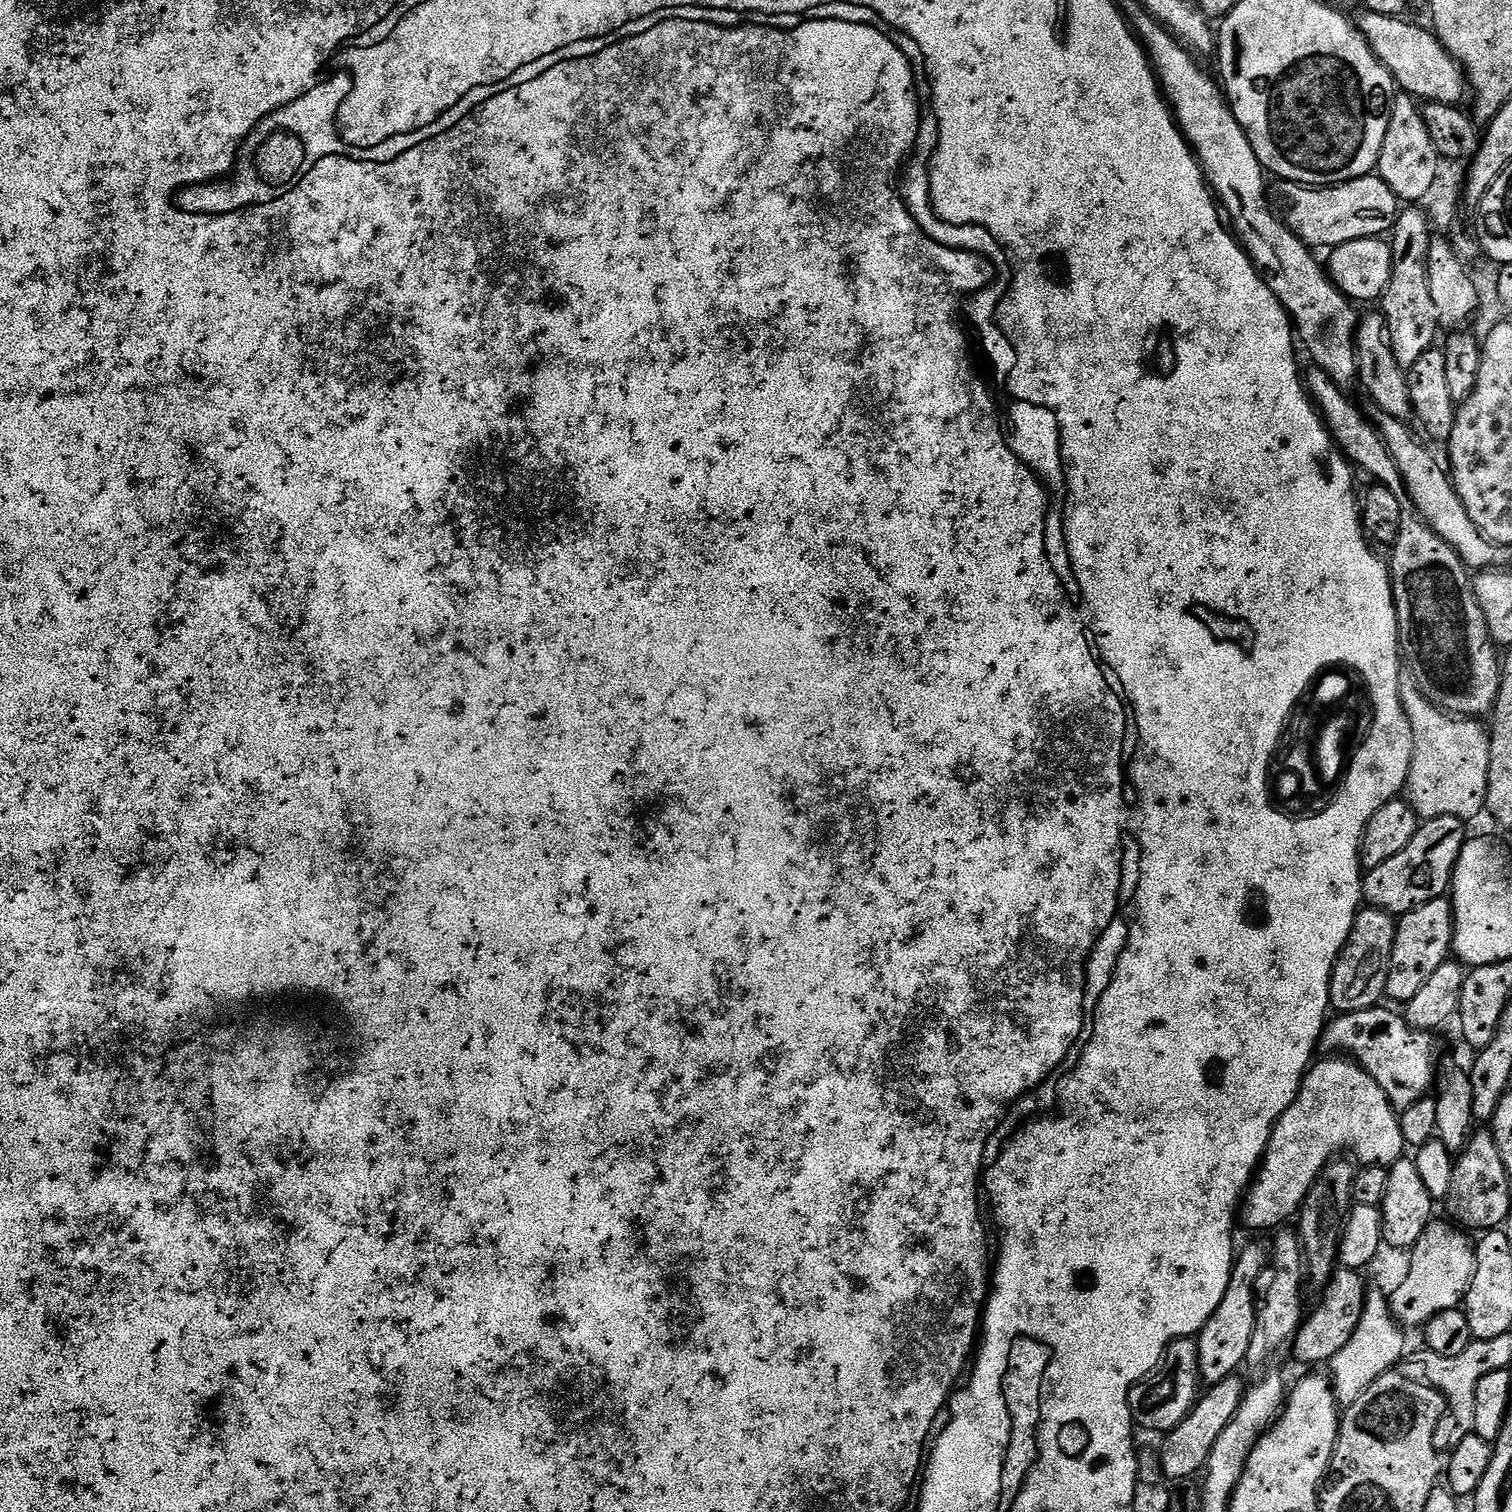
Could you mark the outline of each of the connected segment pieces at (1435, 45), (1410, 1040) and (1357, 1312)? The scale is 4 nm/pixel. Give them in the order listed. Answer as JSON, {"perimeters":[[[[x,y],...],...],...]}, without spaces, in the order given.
{"perimeters":[[[[1367,10],[1357,11],[1356,14],[1357,16],[1354,16],[1356,28],[1363,34],[1364,41],[1368,43],[1372,53],[1380,59],[1382,66],[1390,70],[1401,93],[1429,104],[1461,103],[1460,99],[1463,98],[1464,92],[1466,96],[1464,69],[1441,46],[1435,31],[1427,27],[1419,28],[1418,25],[1411,24],[1408,18],[1374,14]]],[[[1384,1007],[1333,1015],[1324,1025],[1319,1047],[1328,1051],[1325,1053],[1343,1054],[1362,1065],[1370,1078],[1382,1086],[1392,1107],[1403,1110],[1429,1095],[1434,1084],[1436,1048],[1432,1045],[1433,1037],[1429,1033],[1417,1032],[1399,1011],[1391,1012]]],[[[1337,1267],[1333,1272],[1331,1280],[1324,1285],[1320,1305],[1305,1315],[1300,1329],[1294,1337],[1294,1348],[1296,1344],[1296,1356],[1304,1364],[1327,1365],[1350,1342],[1354,1330],[1358,1330],[1358,1318],[1362,1318],[1364,1299],[1369,1294],[1369,1289],[1364,1288],[1364,1280],[1355,1268]]]]}

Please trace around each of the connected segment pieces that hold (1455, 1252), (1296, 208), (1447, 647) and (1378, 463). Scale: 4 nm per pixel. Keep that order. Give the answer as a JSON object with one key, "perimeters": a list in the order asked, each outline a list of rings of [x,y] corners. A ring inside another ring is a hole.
{"perimeters":[[[[1439,1220],[1428,1224],[1411,1249],[1410,1273],[1406,1281],[1390,1294],[1391,1310],[1401,1325],[1422,1326],[1438,1313],[1457,1308],[1463,1303],[1476,1268],[1475,1243],[1470,1242],[1467,1233],[1448,1224]]],[[[1376,174],[1327,188],[1313,188],[1282,179],[1275,183],[1273,188],[1271,185],[1267,189],[1269,201],[1284,225],[1313,250],[1331,250],[1358,238],[1383,237],[1391,233],[1402,207],[1394,190],[1390,190],[1390,186],[1386,186]]],[[[1408,502],[1402,510],[1402,526],[1398,538],[1390,545],[1390,575],[1392,601],[1396,607],[1396,621],[1400,627],[1402,660],[1416,681],[1416,689],[1431,704],[1457,718],[1484,718],[1492,711],[1500,689],[1501,653],[1492,640],[1487,626],[1487,616],[1482,612],[1473,588],[1473,577],[1462,558],[1418,514]]],[[[1312,366],[1306,372],[1306,391],[1313,404],[1316,405],[1324,425],[1328,428],[1333,440],[1336,441],[1337,448],[1344,453],[1348,463],[1360,468],[1377,484],[1381,484],[1386,490],[1390,490],[1390,494],[1394,494],[1394,498],[1398,498],[1401,502],[1408,500],[1408,491],[1402,482],[1402,474],[1398,474],[1398,466],[1394,462],[1394,458],[1390,454],[1390,450],[1386,450],[1386,442],[1380,436],[1380,432],[1376,429],[1375,424],[1367,415],[1363,416],[1358,409],[1352,405],[1352,400],[1347,396],[1345,389],[1341,385],[1334,382],[1334,378],[1330,378],[1330,374],[1326,374],[1322,369]]]]}

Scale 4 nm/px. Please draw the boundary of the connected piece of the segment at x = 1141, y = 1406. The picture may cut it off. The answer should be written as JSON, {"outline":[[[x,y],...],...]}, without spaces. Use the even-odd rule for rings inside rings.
{"outline":[[[1185,1338],[1170,1342],[1170,1346],[1162,1354],[1160,1365],[1149,1376],[1143,1376],[1128,1391],[1132,1423],[1136,1428],[1158,1430],[1165,1434],[1173,1432],[1184,1421],[1188,1411],[1195,1406],[1201,1392],[1202,1381],[1195,1339]]]}

